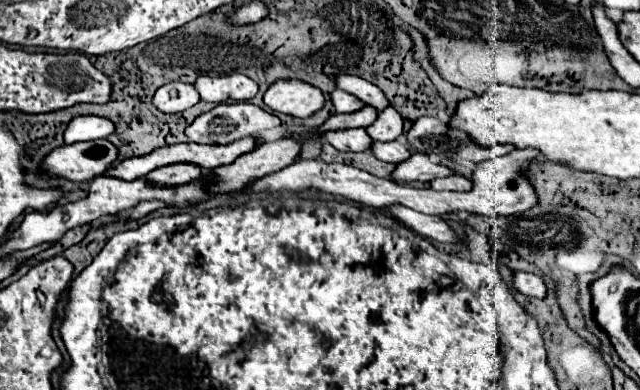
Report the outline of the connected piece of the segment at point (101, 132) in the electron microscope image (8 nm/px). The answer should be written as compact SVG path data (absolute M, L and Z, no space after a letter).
M95 114L77 116L77 118L73 118L73 122L69 122L69 126L65 130L65 142L73 144L73 142L81 142L81 140L107 138L113 132L115 132L115 126L105 116L95 116Z

